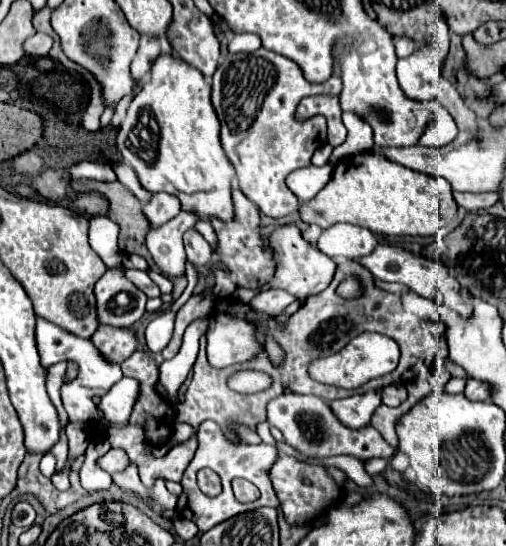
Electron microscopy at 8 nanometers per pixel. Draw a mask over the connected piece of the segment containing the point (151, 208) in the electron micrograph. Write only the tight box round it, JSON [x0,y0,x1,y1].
[142,193,180,227]

